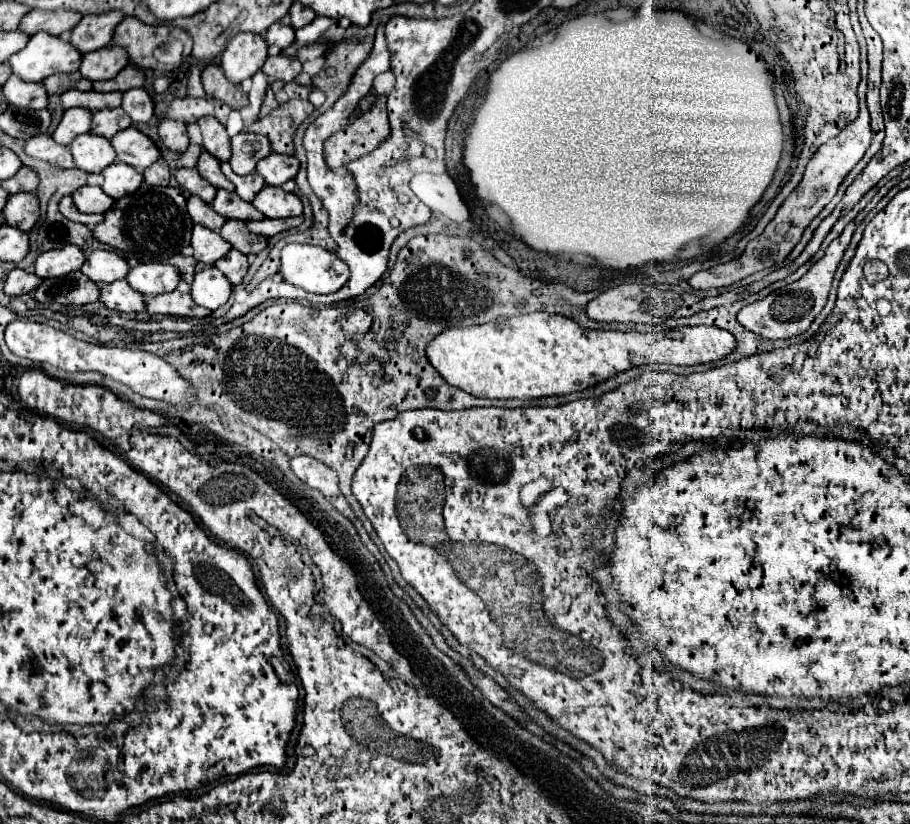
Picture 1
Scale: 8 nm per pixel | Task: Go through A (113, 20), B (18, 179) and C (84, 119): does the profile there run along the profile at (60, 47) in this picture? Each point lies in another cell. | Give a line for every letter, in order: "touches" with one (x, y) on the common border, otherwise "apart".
A: touches (74, 46)
B: apart
C: apart

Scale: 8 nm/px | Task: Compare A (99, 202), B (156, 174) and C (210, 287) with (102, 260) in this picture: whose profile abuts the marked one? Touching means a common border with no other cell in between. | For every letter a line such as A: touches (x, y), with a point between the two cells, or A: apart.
A: apart
B: apart
C: apart

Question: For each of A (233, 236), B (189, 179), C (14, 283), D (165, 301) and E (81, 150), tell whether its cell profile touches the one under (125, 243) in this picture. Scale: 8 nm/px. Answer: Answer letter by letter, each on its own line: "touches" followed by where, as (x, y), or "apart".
A: apart
B: touches (183, 191)
C: apart
D: apart
E: apart

